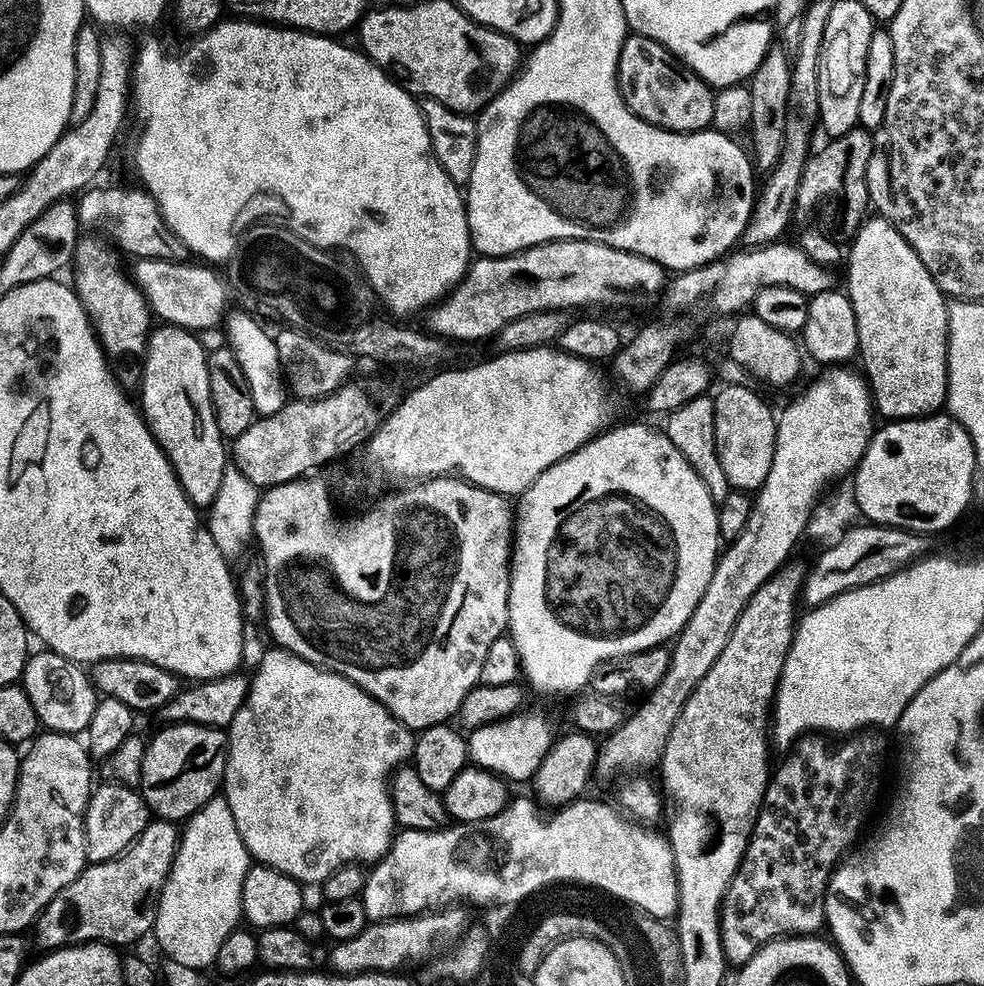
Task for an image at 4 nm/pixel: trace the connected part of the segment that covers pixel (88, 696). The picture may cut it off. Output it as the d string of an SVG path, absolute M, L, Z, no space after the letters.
M40 650L40 653L33 653L29 657L21 685L26 690L41 725L47 731L64 735L83 735L93 721L100 701L91 677L79 665L47 650Z

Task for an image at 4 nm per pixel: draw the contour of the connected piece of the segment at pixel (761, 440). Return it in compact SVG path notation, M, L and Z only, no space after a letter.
M742 385L721 387L720 393L715 393L714 399L714 426L718 444L718 458L722 462L722 471L730 482L730 486L737 492L756 494L770 475L774 466L774 454L777 431L777 413L772 413L772 408L756 392L751 392L751 387Z

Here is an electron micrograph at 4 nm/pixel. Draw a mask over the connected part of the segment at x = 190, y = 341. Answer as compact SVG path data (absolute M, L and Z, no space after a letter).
M157 327L148 337L148 350L142 357L144 385L140 392L144 395L144 419L172 463L182 490L197 510L208 510L218 498L222 478L226 478L230 448L218 430L210 394L209 349L200 339L196 332L184 328Z

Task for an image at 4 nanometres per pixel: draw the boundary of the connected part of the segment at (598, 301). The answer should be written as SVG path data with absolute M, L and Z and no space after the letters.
M559 240L520 252L517 256L473 259L464 281L427 313L427 331L442 340L488 340L499 337L510 322L535 312L567 312L576 308L648 308L665 295L669 273L650 258L635 256L589 240Z

